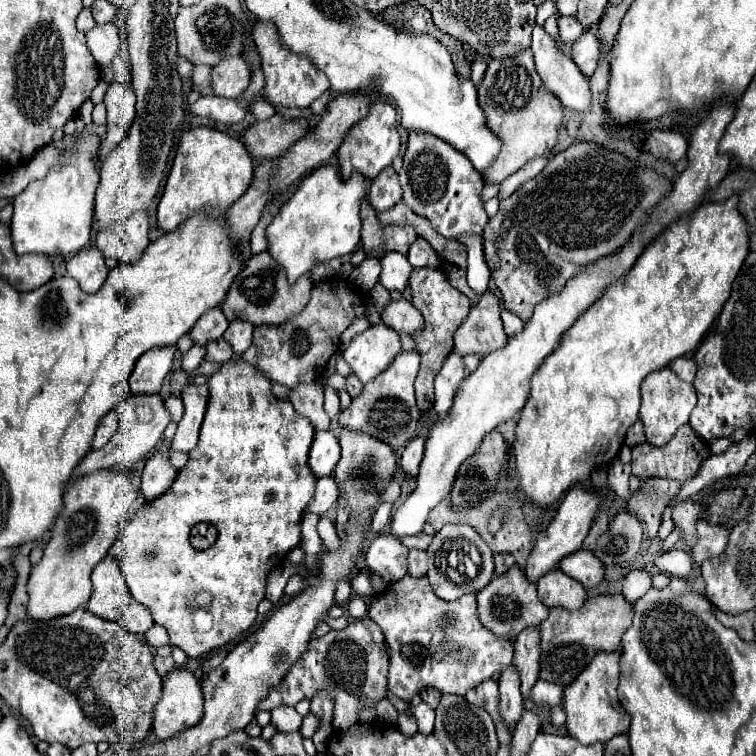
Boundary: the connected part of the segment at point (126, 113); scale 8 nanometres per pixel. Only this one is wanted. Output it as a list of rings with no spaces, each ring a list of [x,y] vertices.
[[[111,83],[105,93],[107,135],[105,143],[113,151],[123,141],[135,119],[135,91],[129,83]]]

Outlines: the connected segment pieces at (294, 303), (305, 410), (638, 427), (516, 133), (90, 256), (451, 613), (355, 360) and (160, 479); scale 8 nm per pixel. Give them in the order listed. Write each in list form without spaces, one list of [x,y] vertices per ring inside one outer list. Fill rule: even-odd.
[[[263,251],[259,255],[253,255],[243,271],[235,277],[225,301],[219,305],[227,321],[243,319],[255,325],[267,323],[267,325],[279,325],[285,323],[291,315],[299,313],[307,301],[311,299],[311,289],[313,289],[313,279],[311,273],[301,275],[293,285],[287,281],[287,275],[283,267],[269,255],[269,251]]]
[[[309,383],[303,387],[295,387],[291,391],[289,401],[293,403],[295,411],[303,417],[307,417],[317,431],[329,429],[331,419],[323,411],[323,387],[321,383]]]
[[[637,419],[637,421],[629,427],[629,431],[627,431],[625,445],[633,447],[635,443],[641,443],[641,441],[645,441],[645,431],[643,431],[643,423],[641,423],[641,419]]]
[[[525,49],[515,57],[495,59],[489,63],[485,79],[479,85],[479,105],[483,111],[487,111],[487,125],[503,139],[501,153],[483,173],[483,181],[501,183],[529,159],[545,155],[557,143],[557,129],[563,121],[563,105],[551,91],[547,91],[545,83],[535,71],[531,49]]]
[[[81,249],[67,261],[67,275],[75,277],[85,293],[95,293],[107,279],[107,265],[99,249]]]
[[[411,577],[391,583],[381,595],[371,597],[369,617],[383,629],[385,643],[389,647],[389,689],[403,701],[411,701],[415,693],[425,687],[439,689],[441,693],[465,695],[469,689],[477,687],[485,679],[491,679],[493,673],[501,673],[511,665],[511,641],[493,635],[477,615],[477,591],[463,595],[457,601],[443,601],[433,593],[433,587],[427,577]]]
[[[379,323],[371,325],[367,331],[357,335],[353,343],[343,351],[343,359],[351,367],[353,375],[359,377],[361,383],[369,383],[379,373],[383,373],[399,353],[401,353],[399,333]]]
[[[161,451],[153,453],[153,457],[145,463],[143,469],[143,479],[141,479],[143,497],[151,501],[163,495],[163,491],[167,491],[167,487],[171,487],[171,483],[175,481],[175,475],[177,471],[171,467],[167,453]]]

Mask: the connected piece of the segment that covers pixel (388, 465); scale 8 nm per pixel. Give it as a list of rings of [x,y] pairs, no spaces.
[[[347,429],[341,431],[339,445],[341,445],[341,459],[333,471],[333,479],[339,487],[339,499],[335,505],[337,509],[345,507],[349,511],[349,517],[357,517],[359,511],[375,509],[375,505],[379,503],[379,495],[385,491],[387,483],[395,473],[397,457],[393,449],[387,447],[387,443],[373,439],[365,433],[355,433]]]

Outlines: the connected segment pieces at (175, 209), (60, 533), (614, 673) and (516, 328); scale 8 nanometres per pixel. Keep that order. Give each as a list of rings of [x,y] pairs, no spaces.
[[[195,127],[185,131],[179,141],[179,149],[173,167],[167,177],[165,191],[157,207],[157,221],[163,231],[173,231],[187,217],[195,215],[203,207],[213,207],[215,213],[223,213],[237,201],[253,179],[253,163],[245,145],[223,131],[209,127]]]
[[[103,469],[83,479],[73,481],[63,493],[63,509],[53,525],[53,539],[49,541],[41,561],[31,567],[27,581],[27,619],[49,621],[69,615],[85,607],[91,597],[91,571],[109,553],[119,531],[131,521],[137,511],[139,491],[127,475]]]
[[[599,653],[585,667],[585,671],[565,687],[563,691],[563,711],[565,711],[565,729],[571,737],[575,737],[583,745],[591,743],[607,743],[613,735],[627,733],[629,715],[625,709],[619,709],[617,699],[617,683],[619,683],[619,653]]]
[[[501,311],[501,319],[503,319],[503,327],[507,336],[513,336],[521,332],[521,329],[525,327],[523,325],[523,321],[515,315],[515,313],[511,313],[511,311]]]

